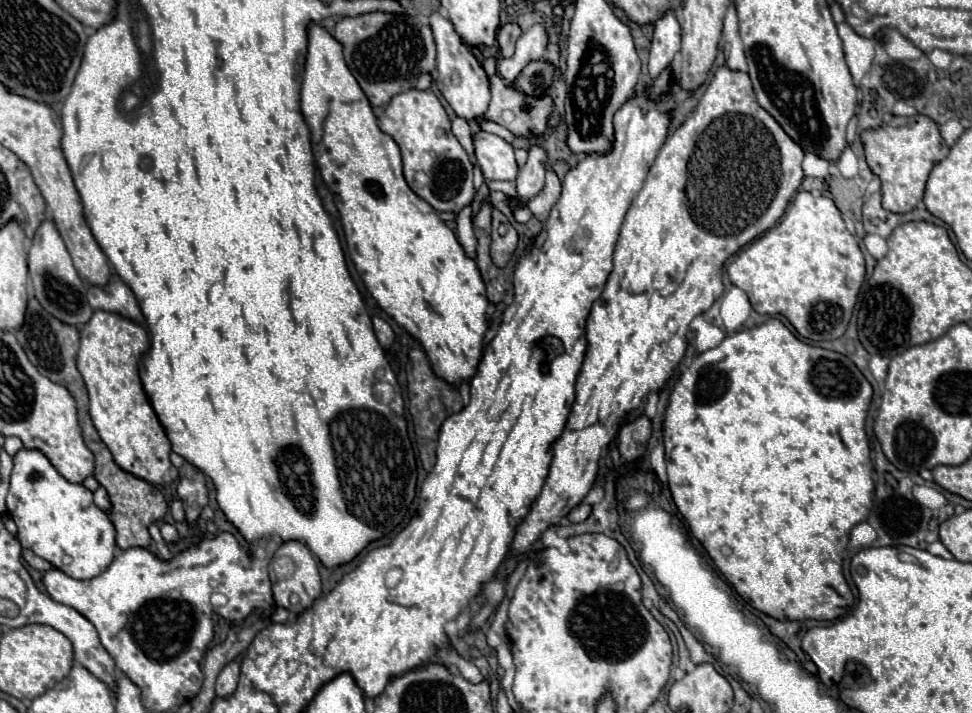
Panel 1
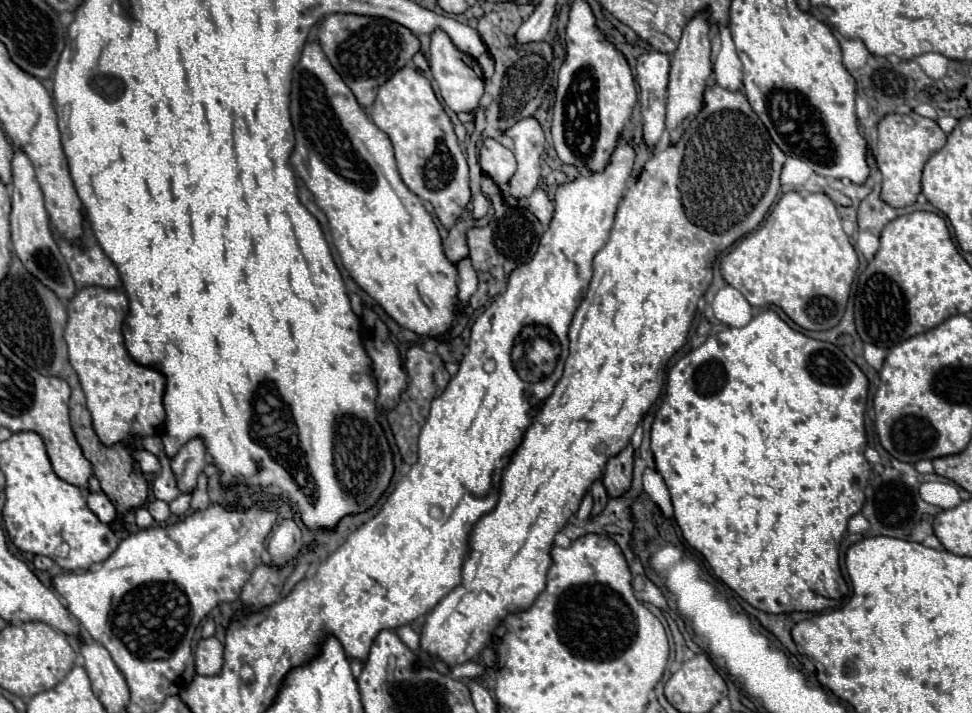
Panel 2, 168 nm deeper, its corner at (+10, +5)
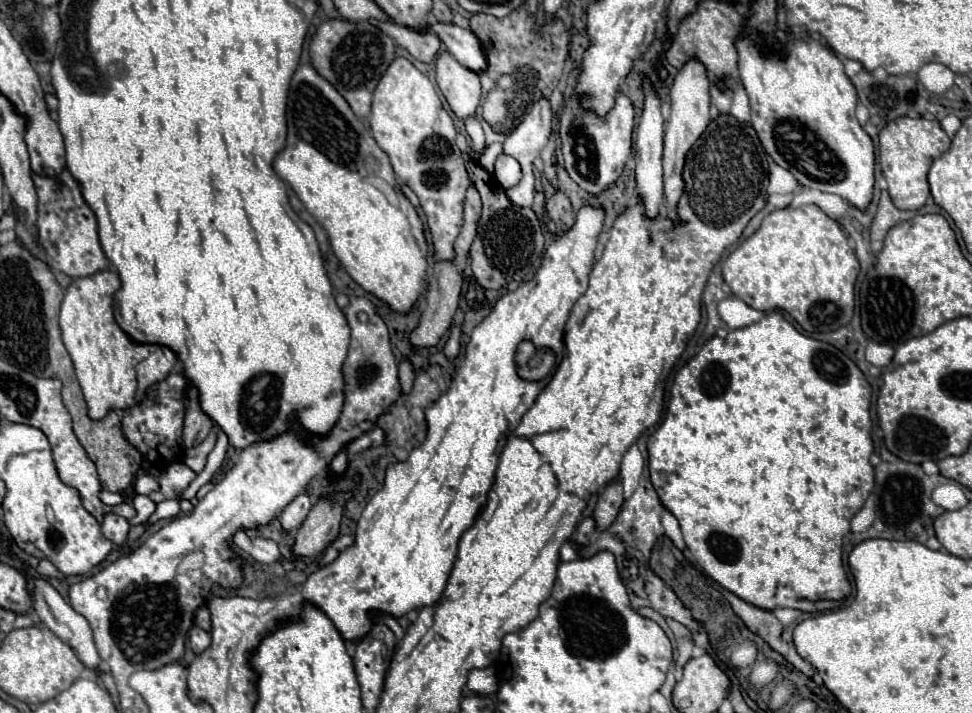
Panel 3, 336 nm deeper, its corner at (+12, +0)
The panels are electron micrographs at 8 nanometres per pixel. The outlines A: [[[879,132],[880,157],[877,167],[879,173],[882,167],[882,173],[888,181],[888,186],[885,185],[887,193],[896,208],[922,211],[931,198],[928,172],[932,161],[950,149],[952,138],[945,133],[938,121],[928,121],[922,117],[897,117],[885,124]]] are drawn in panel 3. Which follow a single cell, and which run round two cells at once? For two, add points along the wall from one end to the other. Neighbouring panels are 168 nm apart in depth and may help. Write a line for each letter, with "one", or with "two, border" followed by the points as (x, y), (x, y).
A: one

